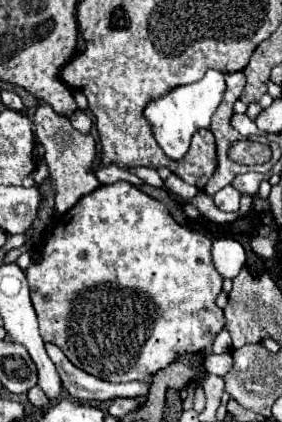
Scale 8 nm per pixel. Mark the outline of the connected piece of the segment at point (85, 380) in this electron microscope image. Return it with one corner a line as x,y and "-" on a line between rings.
45,343
45,349
57,367
63,387
69,391
71,397
75,397
79,401
107,401
107,399
115,399
115,397
145,397
149,391
147,381
109,383
103,379
97,379
97,377
81,371
79,367
75,367
63,355
63,351
53,343

